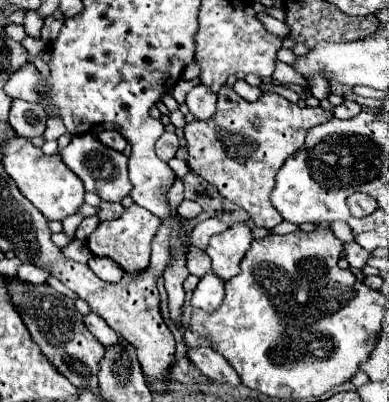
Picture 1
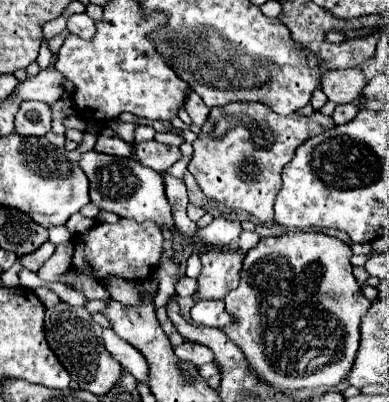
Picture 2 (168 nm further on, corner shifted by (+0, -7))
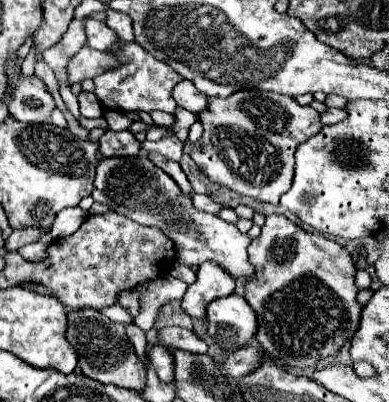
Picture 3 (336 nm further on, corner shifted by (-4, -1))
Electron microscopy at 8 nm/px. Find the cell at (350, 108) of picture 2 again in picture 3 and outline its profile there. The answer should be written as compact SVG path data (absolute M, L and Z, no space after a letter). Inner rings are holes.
M328 108L326 112L320 114L322 116L322 124L328 126L328 124L338 124L346 118L346 108Z

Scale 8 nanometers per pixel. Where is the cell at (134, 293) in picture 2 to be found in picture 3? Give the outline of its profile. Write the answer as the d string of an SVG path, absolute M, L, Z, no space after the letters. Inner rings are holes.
M170 274L154 278L152 282L148 282L148 286L142 286L140 292L140 314L134 320L136 326L140 326L144 332L148 332L154 324L156 312L160 310L162 304L170 302L170 300L178 300L186 294L186 284Z

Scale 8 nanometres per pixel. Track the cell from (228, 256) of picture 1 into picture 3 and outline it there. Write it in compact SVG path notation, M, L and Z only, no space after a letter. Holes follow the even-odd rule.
M204 262L198 268L198 278L192 286L188 286L184 298L182 298L182 308L186 314L204 318L206 316L206 306L216 300L230 296L236 288L236 280L216 262Z

